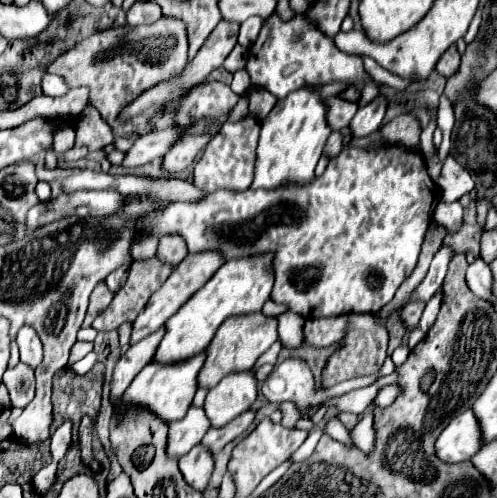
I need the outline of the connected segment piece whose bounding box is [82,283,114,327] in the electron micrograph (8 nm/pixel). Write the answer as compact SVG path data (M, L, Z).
M98 283L96 289L90 295L90 305L88 305L88 313L84 319L82 327L90 327L92 321L96 319L96 315L100 315L100 311L104 311L104 307L108 307L108 303L112 301L114 295L110 295L110 289L106 287L106 283Z

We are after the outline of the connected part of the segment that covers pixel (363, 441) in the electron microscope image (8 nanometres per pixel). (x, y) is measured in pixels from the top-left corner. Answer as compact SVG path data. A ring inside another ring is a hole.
M368 412L368 417L364 417L364 421L360 421L352 431L350 431L352 443L362 449L364 453L370 453L374 447L374 429L373 429L373 413Z

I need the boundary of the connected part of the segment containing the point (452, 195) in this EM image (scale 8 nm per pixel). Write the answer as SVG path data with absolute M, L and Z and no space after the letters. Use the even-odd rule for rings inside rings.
M448 155L436 185L441 192L441 201L450 204L474 189L474 179L452 155Z

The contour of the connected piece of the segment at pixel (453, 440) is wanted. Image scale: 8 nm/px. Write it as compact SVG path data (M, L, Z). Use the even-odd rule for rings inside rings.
M472 408L464 410L462 415L454 417L452 423L436 439L436 455L444 463L462 463L468 461L480 445L480 427L472 413Z

